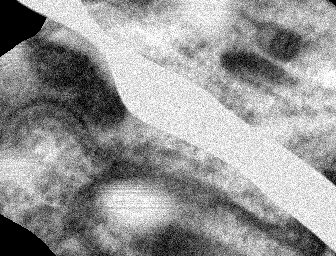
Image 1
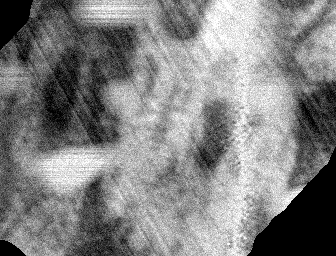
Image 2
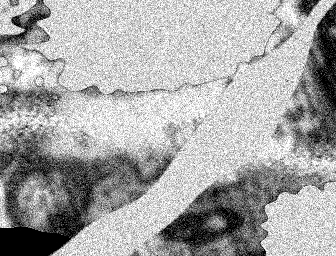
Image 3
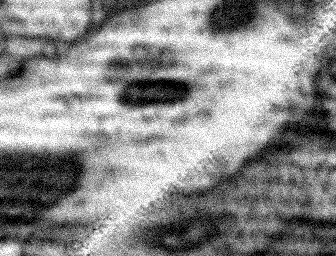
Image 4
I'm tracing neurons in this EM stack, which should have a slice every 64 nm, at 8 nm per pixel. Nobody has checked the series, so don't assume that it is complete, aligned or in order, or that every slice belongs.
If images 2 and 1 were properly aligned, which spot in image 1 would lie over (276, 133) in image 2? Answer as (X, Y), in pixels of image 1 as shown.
(286, 11)

